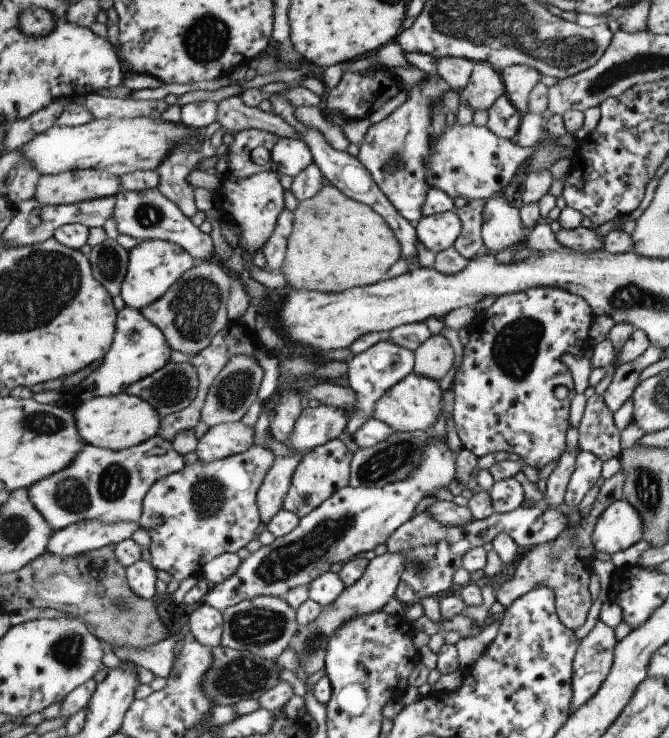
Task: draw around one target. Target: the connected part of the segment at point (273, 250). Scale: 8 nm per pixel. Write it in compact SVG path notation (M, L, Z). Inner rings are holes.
M283 210L278 218L278 223L272 237L267 241L267 244L262 248L265 253L268 263L263 269L268 271L281 271L285 262L288 242L291 233L294 229L294 211Z

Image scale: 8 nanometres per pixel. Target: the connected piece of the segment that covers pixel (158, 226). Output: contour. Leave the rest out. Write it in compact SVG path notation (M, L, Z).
M159 187L142 191L123 189L115 196L116 209L114 217L117 230L122 234L140 238L143 241L165 239L174 242L189 251L197 261L215 260L215 246L211 234L199 230L180 208L170 198L159 190Z

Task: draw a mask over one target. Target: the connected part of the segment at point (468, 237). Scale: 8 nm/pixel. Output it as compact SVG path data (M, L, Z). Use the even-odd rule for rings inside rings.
M472 200L455 210L462 219L462 236L454 244L454 247L459 250L462 255L465 255L469 260L475 258L486 248L486 242L482 235L484 225L484 208L486 200Z

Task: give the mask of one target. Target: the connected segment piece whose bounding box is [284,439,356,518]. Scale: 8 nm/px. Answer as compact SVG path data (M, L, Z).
M333 439L327 444L318 446L301 459L295 471L289 494L286 496L284 508L297 516L310 515L326 500L334 496L338 490L351 484L352 462L356 453L347 448L343 440Z

